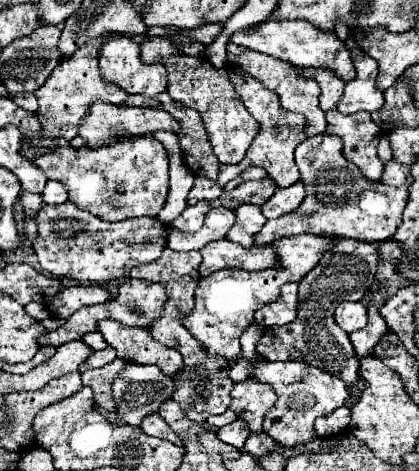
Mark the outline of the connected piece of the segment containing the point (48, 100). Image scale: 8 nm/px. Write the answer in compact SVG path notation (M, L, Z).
M109 36L87 42L71 58L59 62L59 66L51 72L51 78L47 78L47 82L35 92L39 100L39 110L35 112L35 116L41 122L41 130L45 138L64 138L70 142L78 135L79 122L83 120L83 116L87 114L89 106L95 100L119 105L129 96L123 89L103 82L99 74L97 56L107 38Z

